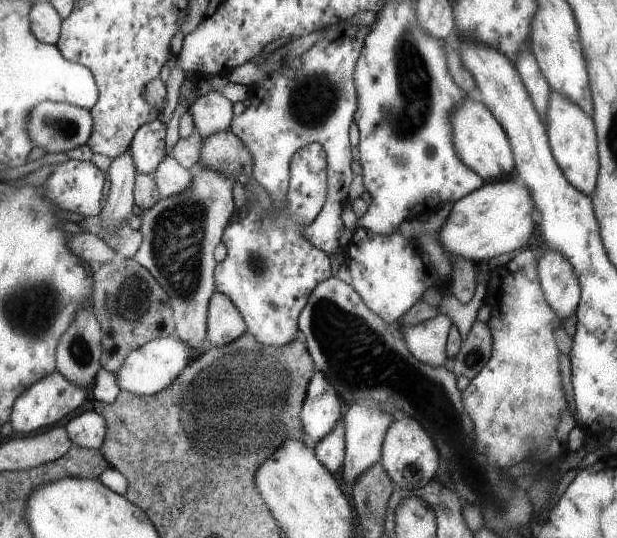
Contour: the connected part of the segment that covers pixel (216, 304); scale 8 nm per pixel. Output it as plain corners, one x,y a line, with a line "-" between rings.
220,292
212,297
207,325
207,339
214,347
228,345
247,332
236,306

